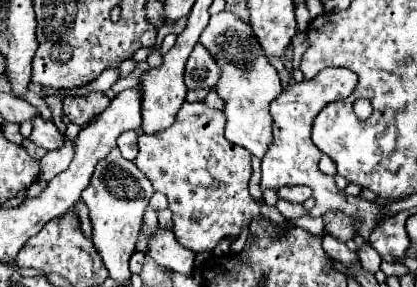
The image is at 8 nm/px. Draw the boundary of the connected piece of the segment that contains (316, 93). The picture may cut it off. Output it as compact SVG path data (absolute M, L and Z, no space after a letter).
M327 67L311 81L301 81L295 85L289 85L281 91L279 97L275 97L269 105L271 117L273 117L273 143L269 145L269 151L263 157L263 177L261 177L261 189L281 189L283 185L307 185L313 189L315 207L309 215L317 217L327 211L343 211L355 221L361 221L361 237L369 243L371 231L377 227L377 223L385 217L385 207L379 207L373 201L365 201L363 197L351 197L343 195L343 191L337 189L335 179L329 175L323 175L317 169L319 163L319 149L311 141L311 121L323 109L327 103L345 99L355 89L355 73L351 73L345 67Z

